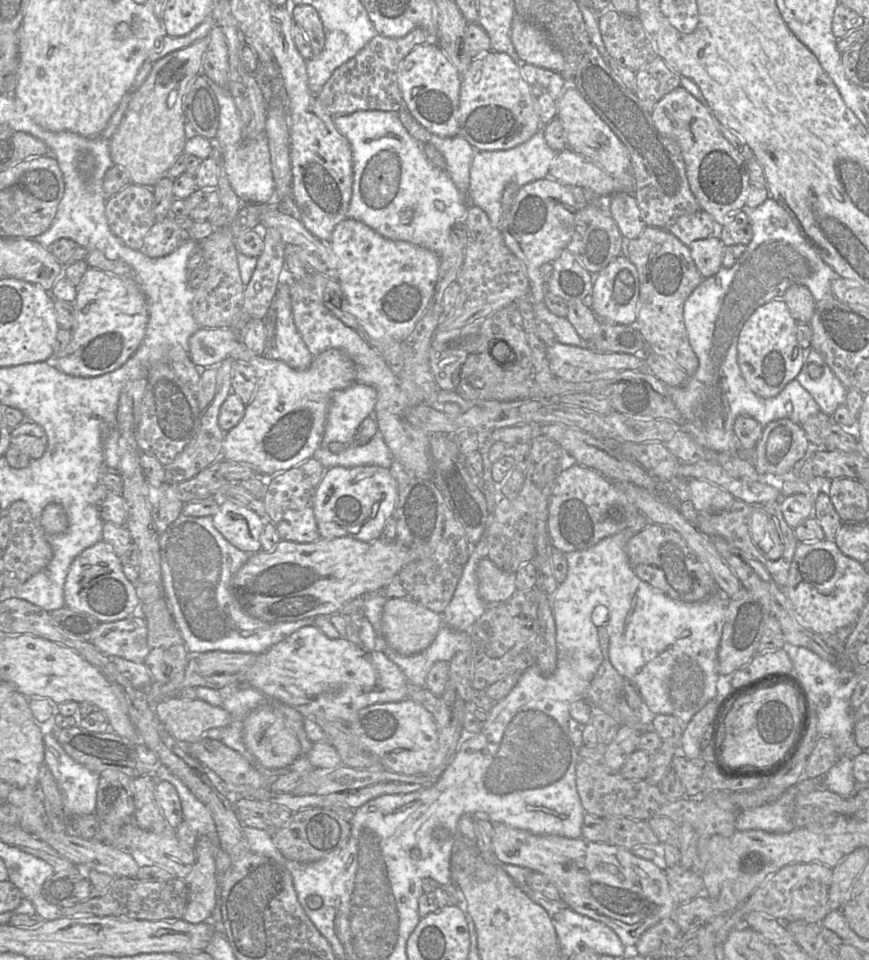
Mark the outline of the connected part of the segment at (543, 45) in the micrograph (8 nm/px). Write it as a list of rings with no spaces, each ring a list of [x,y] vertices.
[[[515,14],[511,28],[512,44],[520,59],[528,64],[560,73],[564,57],[537,25]]]

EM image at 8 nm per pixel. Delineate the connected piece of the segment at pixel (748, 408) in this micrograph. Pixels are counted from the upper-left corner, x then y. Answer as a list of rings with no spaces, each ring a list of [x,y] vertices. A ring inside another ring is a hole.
[[[770,195],[756,208],[745,208],[743,211],[748,214],[753,229],[753,238],[745,252],[732,267],[721,267],[715,275],[704,278],[684,303],[683,318],[689,343],[698,359],[698,368],[684,385],[668,387],[669,395],[682,417],[679,428],[704,448],[732,454],[742,449],[734,432],[737,417],[752,417],[764,427],[786,411],[787,418],[783,419],[792,418],[800,425],[820,411],[832,416],[844,404],[847,390],[812,347],[805,350],[804,363],[797,377],[778,395],[762,398],[745,382],[737,360],[737,344],[739,334],[751,314],[771,300],[782,299],[786,290],[794,284],[806,286],[815,302],[827,299],[833,296],[832,280],[840,276],[822,260],[787,211]],[[810,364],[822,368],[818,379],[809,376]]]

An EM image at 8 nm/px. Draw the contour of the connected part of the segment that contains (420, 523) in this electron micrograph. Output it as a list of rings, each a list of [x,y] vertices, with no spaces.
[[[399,461],[389,468],[397,482],[398,500],[393,518],[397,522],[396,540],[409,551],[409,562],[384,587],[387,598],[403,598],[442,614],[451,601],[472,551],[462,525],[440,490],[429,478],[419,478]]]

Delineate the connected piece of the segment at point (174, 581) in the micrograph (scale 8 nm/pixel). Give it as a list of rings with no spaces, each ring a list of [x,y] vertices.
[[[180,514],[159,535],[159,549],[164,595],[189,653],[218,650],[258,655],[300,628],[314,624],[315,618],[305,618],[296,622],[265,622],[249,615],[240,607],[233,593],[231,582],[250,554],[232,545],[214,527],[211,516],[193,517]]]

